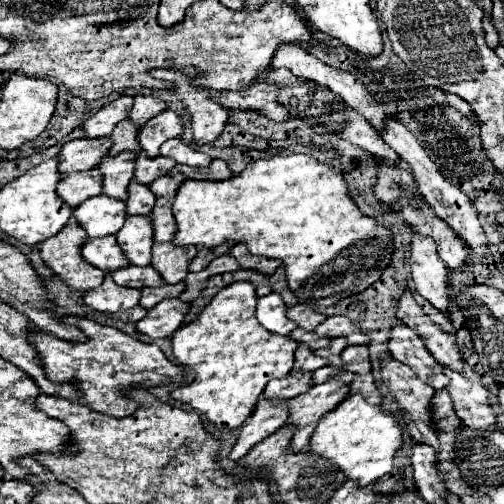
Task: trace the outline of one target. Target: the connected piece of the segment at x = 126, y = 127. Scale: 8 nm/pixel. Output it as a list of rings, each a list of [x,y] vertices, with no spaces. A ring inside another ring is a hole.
[[[122,120],[114,132],[112,132],[112,142],[114,146],[110,148],[110,154],[118,154],[118,152],[124,152],[124,150],[136,150],[140,152],[142,146],[138,144],[138,132],[140,128],[132,124],[132,120]]]

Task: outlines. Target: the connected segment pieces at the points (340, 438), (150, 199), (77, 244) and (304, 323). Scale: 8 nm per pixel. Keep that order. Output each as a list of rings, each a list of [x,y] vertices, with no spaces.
[[[354,394],[318,422],[310,450],[338,464],[346,478],[356,480],[360,486],[368,486],[392,470],[394,456],[402,448],[402,442],[404,436],[398,418],[390,410],[372,406],[364,400],[364,396]]]
[[[136,180],[130,182],[128,200],[126,200],[128,214],[150,214],[154,208],[154,202],[156,202],[156,196],[152,194],[152,190],[148,186],[144,186]]]
[[[72,218],[56,236],[40,244],[40,254],[48,268],[52,268],[70,288],[92,290],[104,280],[104,272],[88,264],[80,256],[82,244],[88,240],[82,226]]]
[[[296,304],[296,306],[288,308],[288,318],[294,320],[304,330],[314,330],[318,324],[322,324],[326,320],[324,314],[314,312],[308,304]]]

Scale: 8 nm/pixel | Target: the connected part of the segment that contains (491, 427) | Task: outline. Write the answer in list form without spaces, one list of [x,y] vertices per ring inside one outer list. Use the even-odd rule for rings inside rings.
[[[468,364],[464,366],[464,372],[454,372],[450,368],[444,368],[444,374],[450,378],[448,392],[454,400],[454,410],[458,418],[474,430],[486,430],[486,432],[500,430],[496,414],[490,408],[492,406],[490,394],[480,384],[472,368]]]

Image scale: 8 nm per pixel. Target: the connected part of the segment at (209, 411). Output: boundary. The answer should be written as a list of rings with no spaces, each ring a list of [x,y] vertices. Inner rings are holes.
[[[234,282],[226,288],[222,288],[212,302],[200,312],[198,320],[192,324],[182,326],[174,336],[172,336],[172,346],[174,346],[174,356],[180,366],[184,366],[190,372],[196,372],[196,380],[188,386],[182,386],[180,390],[174,390],[174,400],[180,400],[188,404],[194,412],[202,414],[208,418],[216,428],[238,428],[244,424],[244,420],[254,412],[254,404],[258,404],[266,384],[274,378],[284,378],[290,374],[294,366],[294,350],[298,348],[298,342],[272,334],[270,330],[262,328],[258,324],[254,312],[256,312],[256,288],[250,282]]]

